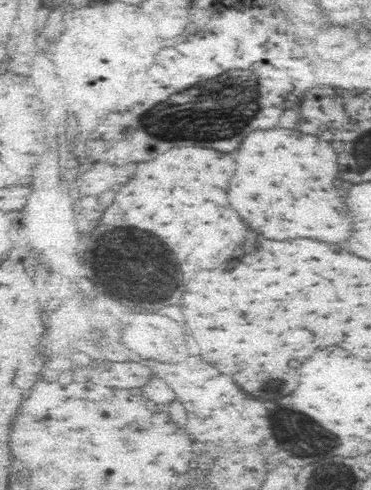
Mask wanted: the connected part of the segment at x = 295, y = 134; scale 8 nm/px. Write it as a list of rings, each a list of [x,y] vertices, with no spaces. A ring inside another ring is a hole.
[[[289,119],[273,128],[251,132],[249,138],[245,138],[237,148],[235,162],[237,178],[231,178],[227,194],[231,198],[231,208],[243,218],[249,228],[265,234],[267,238],[281,240],[291,236],[305,236],[339,244],[349,238],[353,230],[353,220],[349,218],[349,212],[341,206],[341,198],[345,202],[345,190],[337,180],[337,153],[326,140],[301,132]]]

